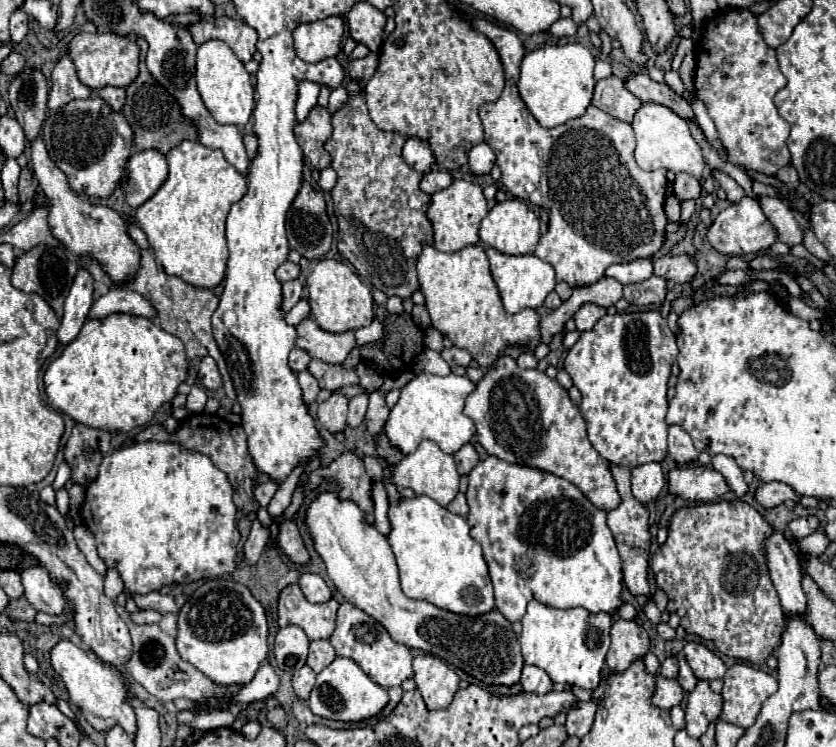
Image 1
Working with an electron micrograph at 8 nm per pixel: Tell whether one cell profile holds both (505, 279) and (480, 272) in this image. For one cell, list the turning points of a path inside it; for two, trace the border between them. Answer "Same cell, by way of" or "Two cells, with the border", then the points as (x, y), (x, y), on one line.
Two cells, with the border (485, 248), (490, 263), (490, 270), (498, 287), (504, 310), (510, 314), (517, 314), (526, 308), (537, 310)

